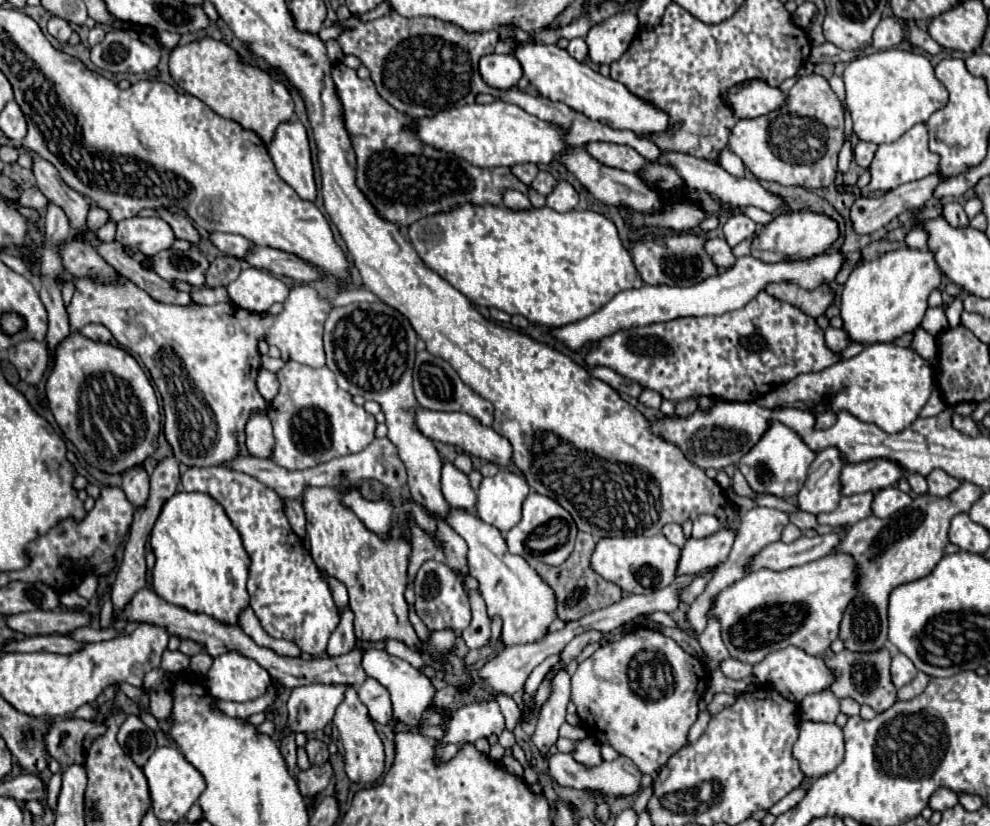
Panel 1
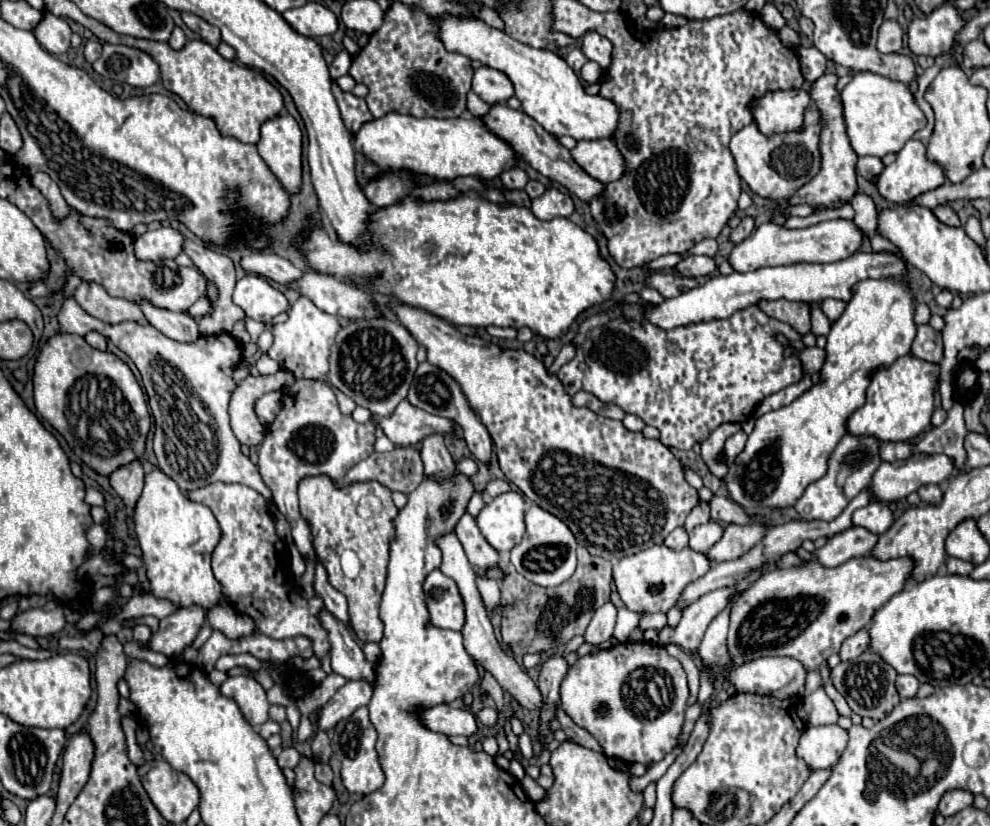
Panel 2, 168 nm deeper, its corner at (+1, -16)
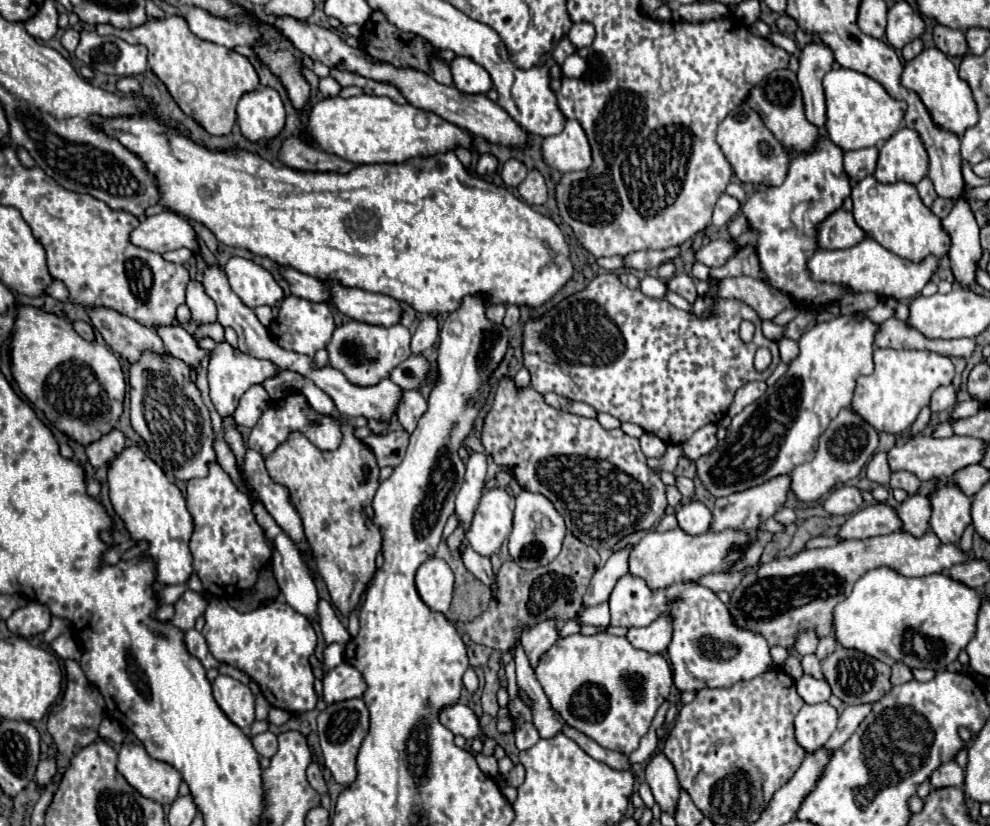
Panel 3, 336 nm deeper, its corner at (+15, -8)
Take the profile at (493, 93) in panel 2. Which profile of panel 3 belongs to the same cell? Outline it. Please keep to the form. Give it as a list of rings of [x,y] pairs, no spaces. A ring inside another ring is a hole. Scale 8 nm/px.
[[[456,56],[450,62],[454,86],[466,94],[486,94],[492,88],[492,80],[488,72],[466,56]]]

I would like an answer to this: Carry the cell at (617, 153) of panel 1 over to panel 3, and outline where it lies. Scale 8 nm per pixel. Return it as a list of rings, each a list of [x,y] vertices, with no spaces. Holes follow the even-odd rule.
[[[566,120],[560,134],[542,140],[540,150],[544,162],[558,172],[584,170],[592,164],[592,152],[578,120]]]

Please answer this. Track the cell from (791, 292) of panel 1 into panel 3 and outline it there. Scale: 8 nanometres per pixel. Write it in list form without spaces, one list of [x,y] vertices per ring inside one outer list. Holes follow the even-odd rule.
[[[752,276],[722,278],[716,284],[716,296],[724,300],[740,300],[748,304],[762,320],[772,320],[790,302],[786,294],[768,286],[764,280]]]

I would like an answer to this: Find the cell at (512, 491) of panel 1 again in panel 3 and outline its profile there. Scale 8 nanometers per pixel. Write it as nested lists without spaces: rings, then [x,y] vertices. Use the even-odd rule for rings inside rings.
[[[492,488],[484,492],[476,510],[472,532],[468,532],[468,544],[480,556],[494,556],[502,548],[504,540],[512,532],[512,510],[510,496],[504,488]]]

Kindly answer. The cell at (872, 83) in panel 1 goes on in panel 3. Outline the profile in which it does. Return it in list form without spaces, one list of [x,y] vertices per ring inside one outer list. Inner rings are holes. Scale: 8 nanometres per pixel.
[[[838,68],[830,70],[824,76],[822,86],[826,96],[826,132],[828,138],[842,150],[880,146],[900,128],[906,104],[902,100],[892,98],[884,90],[884,86],[872,80],[870,76],[848,68]]]

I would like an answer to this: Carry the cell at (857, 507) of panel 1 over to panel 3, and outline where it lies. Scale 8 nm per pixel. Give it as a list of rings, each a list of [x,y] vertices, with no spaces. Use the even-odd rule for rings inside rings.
[[[876,452],[870,460],[870,464],[866,467],[866,477],[882,486],[888,484],[890,478],[890,466],[888,466],[888,458],[886,452]]]

